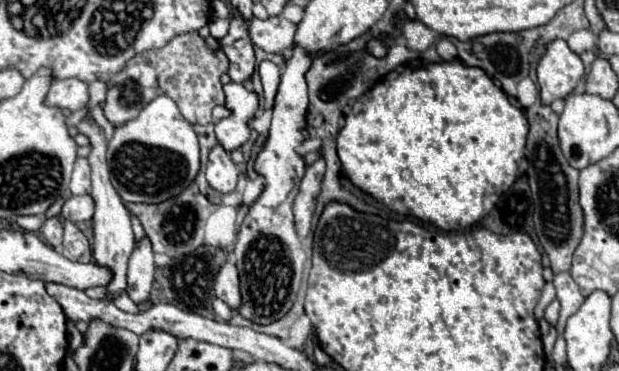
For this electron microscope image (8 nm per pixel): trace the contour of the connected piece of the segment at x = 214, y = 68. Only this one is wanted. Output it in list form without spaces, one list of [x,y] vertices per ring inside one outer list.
[[[196,31],[182,33],[160,49],[134,55],[124,65],[124,69],[108,81],[104,115],[114,127],[120,127],[126,121],[138,117],[142,107],[146,107],[154,97],[168,95],[176,101],[186,121],[200,125],[212,123],[212,109],[216,105],[224,105],[220,77],[226,71],[228,71],[228,59],[222,49],[210,51],[204,39]]]

